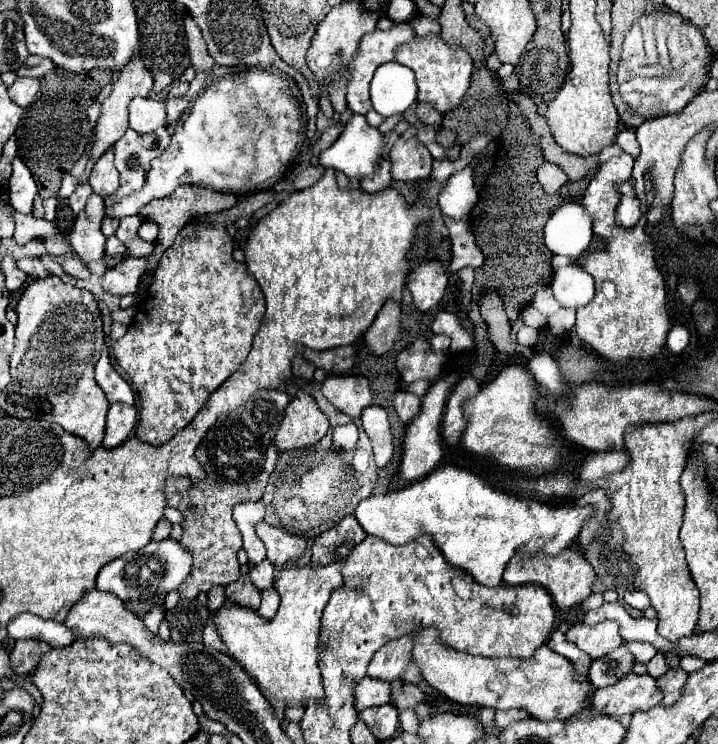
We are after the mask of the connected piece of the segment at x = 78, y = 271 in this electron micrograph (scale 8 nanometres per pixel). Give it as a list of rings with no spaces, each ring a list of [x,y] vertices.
[[[67,258],[61,266],[63,266],[63,270],[65,270],[69,276],[73,276],[73,278],[83,278],[83,280],[89,278],[89,268],[87,268],[79,258]]]

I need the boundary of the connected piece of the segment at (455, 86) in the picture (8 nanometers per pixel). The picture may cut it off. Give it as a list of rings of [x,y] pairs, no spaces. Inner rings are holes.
[[[417,36],[415,40],[399,46],[393,60],[415,72],[415,80],[419,88],[417,102],[431,104],[439,114],[453,112],[461,104],[471,82],[473,58],[469,56],[467,50],[459,46],[457,48],[447,46],[447,42],[441,36],[425,36],[425,38]]]

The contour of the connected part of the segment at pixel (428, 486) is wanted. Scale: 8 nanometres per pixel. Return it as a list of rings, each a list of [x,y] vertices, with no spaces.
[[[439,466],[429,476],[425,476],[425,480],[413,482],[411,486],[399,492],[369,496],[361,500],[359,506],[355,508],[355,518],[361,524],[361,528],[369,536],[377,536],[389,544],[407,544],[421,534],[433,536],[439,550],[443,550],[443,556],[447,558],[447,562],[455,568],[469,572],[483,586],[499,586],[505,564],[517,552],[531,552],[531,554],[545,552],[553,556],[565,550],[579,536],[583,522],[591,514],[593,514],[591,506],[563,506],[563,504],[551,506],[551,504],[541,504],[541,502],[509,496],[505,492],[491,488],[479,476],[467,470],[461,470],[457,466]]]

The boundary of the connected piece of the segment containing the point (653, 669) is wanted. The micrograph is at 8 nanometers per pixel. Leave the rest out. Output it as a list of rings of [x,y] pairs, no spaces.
[[[655,654],[653,660],[649,660],[647,670],[649,670],[649,676],[659,678],[659,676],[663,676],[669,670],[669,666],[667,666],[667,662],[665,662],[665,658],[661,654]]]

